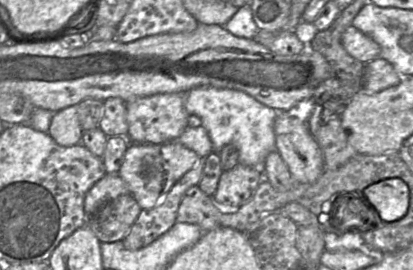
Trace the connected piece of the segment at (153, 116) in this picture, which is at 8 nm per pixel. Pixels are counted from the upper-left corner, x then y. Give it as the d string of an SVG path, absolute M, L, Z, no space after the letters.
M162 93L126 102L130 143L163 144L177 139L188 127L188 113L184 107L185 93Z

